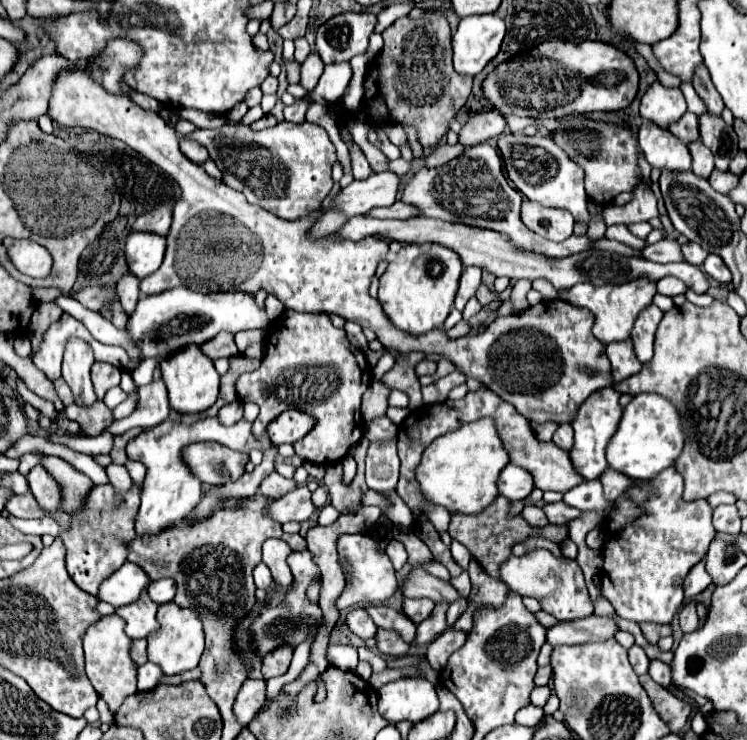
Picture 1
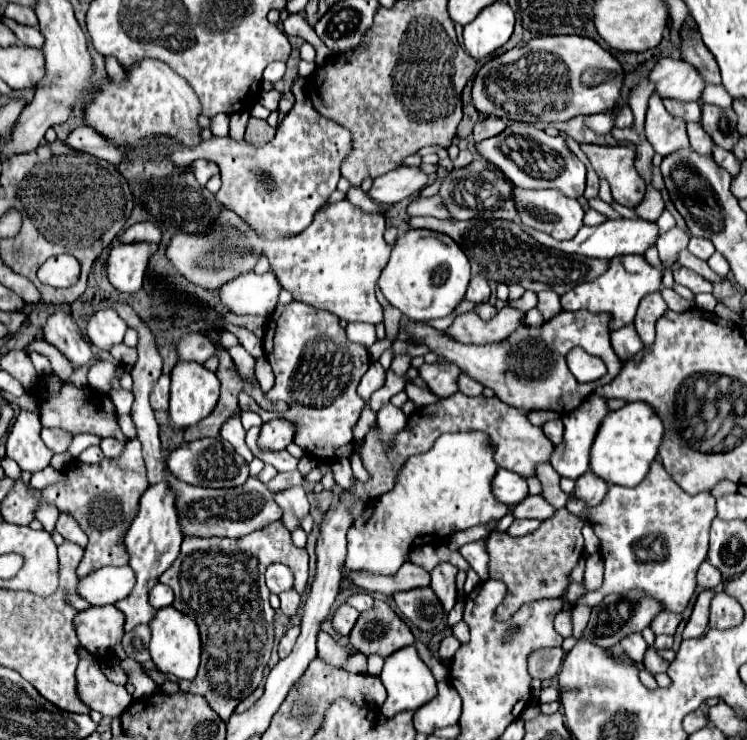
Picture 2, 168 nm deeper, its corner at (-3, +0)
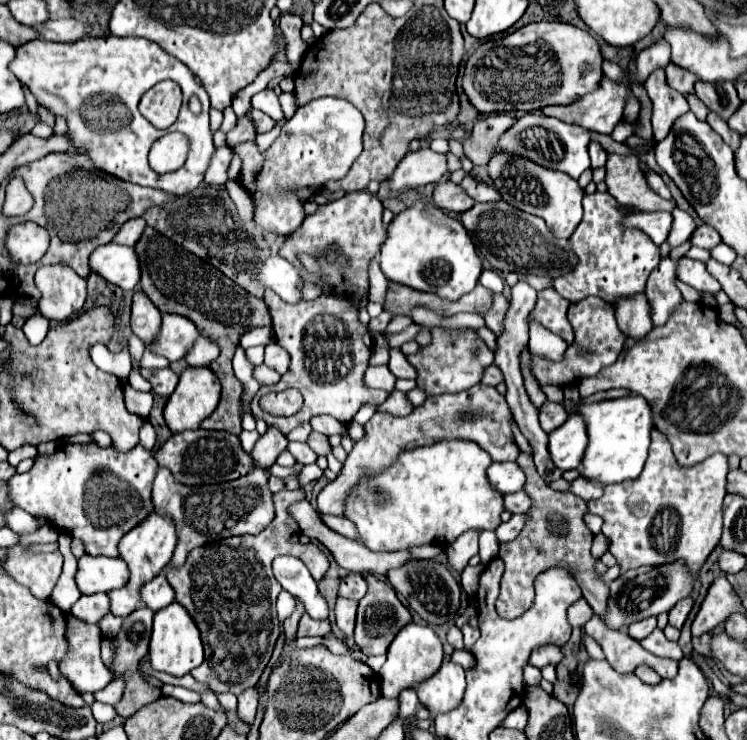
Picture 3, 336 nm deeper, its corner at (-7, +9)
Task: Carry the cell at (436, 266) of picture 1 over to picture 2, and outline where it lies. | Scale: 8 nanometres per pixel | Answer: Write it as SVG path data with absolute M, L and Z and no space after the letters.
M408 229L394 241L390 261L382 269L378 285L384 297L400 309L402 315L414 321L428 321L450 315L464 299L468 281L468 257L452 237L430 229Z

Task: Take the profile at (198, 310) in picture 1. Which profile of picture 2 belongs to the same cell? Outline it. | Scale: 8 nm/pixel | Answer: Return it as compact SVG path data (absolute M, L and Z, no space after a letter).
M250 271L228 281L220 289L220 301L224 305L224 311L236 315L268 317L276 309L280 291L282 285L276 281L276 275L272 271L264 275Z

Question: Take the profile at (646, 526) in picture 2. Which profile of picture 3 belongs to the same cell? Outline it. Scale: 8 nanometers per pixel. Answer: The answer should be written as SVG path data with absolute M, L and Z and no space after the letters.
M654 430L642 474L636 480L604 486L604 496L588 502L588 510L604 520L602 534L610 540L608 550L616 556L620 570L682 560L696 578L722 534L726 474L728 462L724 454L714 454L694 468L678 466L668 438Z

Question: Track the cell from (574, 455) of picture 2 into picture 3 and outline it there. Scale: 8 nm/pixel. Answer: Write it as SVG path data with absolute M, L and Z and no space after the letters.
M572 414L560 428L548 434L550 454L560 470L578 468L586 446L588 446L588 432L584 418L580 414Z

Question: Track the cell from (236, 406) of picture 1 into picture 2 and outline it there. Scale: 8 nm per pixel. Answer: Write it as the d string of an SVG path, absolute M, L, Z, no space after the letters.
M238 417L228 419L228 421L222 425L220 435L222 435L226 441L230 441L230 443L234 445L234 449L236 449L248 463L254 459L252 451L250 451L248 445L244 443L244 435L246 435L246 431L244 431L244 427L242 427L242 423L240 423Z

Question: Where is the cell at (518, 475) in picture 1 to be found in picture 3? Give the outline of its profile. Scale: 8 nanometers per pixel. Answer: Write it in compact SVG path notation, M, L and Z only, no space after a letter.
M492 462L488 468L488 480L498 492L512 494L524 488L526 474L516 462Z

